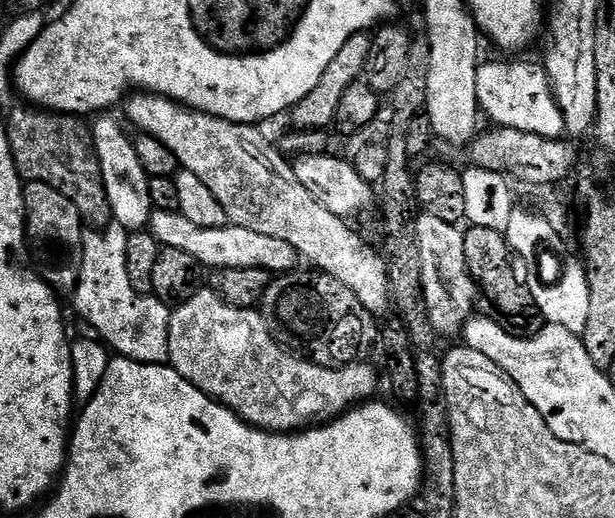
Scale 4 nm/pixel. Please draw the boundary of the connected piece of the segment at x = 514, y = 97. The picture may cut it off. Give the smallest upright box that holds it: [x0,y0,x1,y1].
[476,62,566,138]

